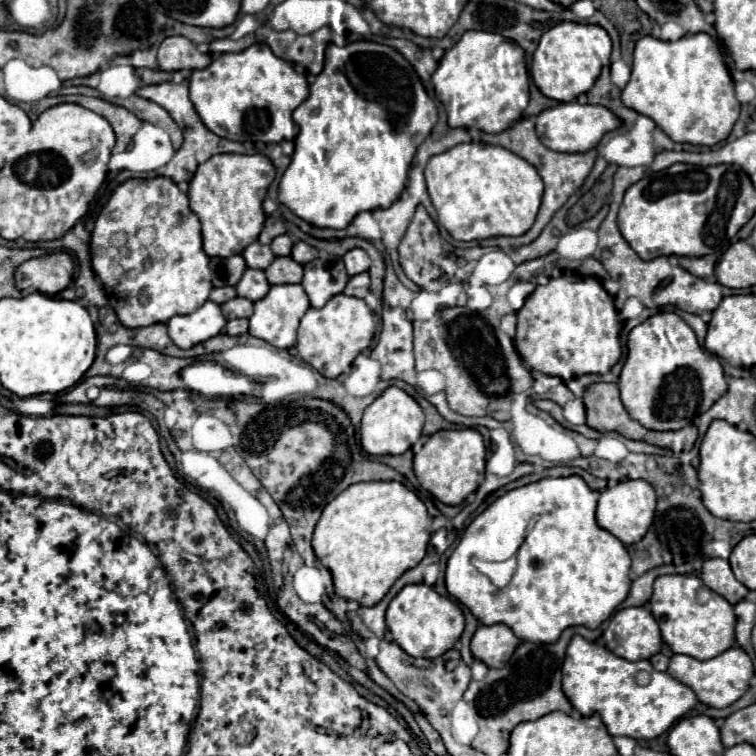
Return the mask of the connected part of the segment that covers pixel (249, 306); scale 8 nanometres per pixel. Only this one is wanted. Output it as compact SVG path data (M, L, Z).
M235 297L227 303L221 305L223 313L225 313L225 319L237 319L237 317L251 317L253 315L253 301L249 299L243 299L243 297Z

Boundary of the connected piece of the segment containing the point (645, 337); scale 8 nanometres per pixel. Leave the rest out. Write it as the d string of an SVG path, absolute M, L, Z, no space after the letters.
M657 313L633 327L627 349L629 355L619 377L621 401L627 413L645 429L683 429L727 389L721 363L715 355L701 349L693 329L677 313Z

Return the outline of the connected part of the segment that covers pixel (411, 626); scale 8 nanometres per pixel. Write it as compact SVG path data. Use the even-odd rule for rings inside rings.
M425 583L405 585L389 603L389 609L387 609L389 633L393 641L411 657L435 659L445 651L453 649L455 641L463 633L463 625L465 625L465 619L461 609L451 599L441 597L433 587Z

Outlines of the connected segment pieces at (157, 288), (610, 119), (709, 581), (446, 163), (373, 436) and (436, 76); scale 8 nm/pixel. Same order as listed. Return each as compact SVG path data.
M169 177L127 179L117 185L95 221L89 247L93 271L103 283L119 321L129 329L167 323L175 315L189 315L209 299L213 289L209 257L201 245L201 223L189 209L187 195Z
M577 101L559 103L557 107L545 109L537 115L537 121L535 121L541 143L559 153L585 153L585 151L597 147L605 133L609 133L621 125L623 125L623 121L617 115L613 115L609 109L605 109L603 105L581 105Z
M707 559L701 569L701 579L709 589L725 597L731 605L739 603L749 593L749 589L735 579L727 559Z
M461 143L431 157L425 179L439 225L457 241L523 235L531 229L543 195L543 181L533 165L507 149L485 143Z
M399 387L385 389L363 413L361 421L361 447L367 455L401 455L409 451L421 437L421 429L425 423L423 409L419 403L409 397Z
M467 31L455 47L445 51L433 73L433 87L447 111L449 127L475 127L485 133L503 133L523 117L529 103L525 51L499 33Z

